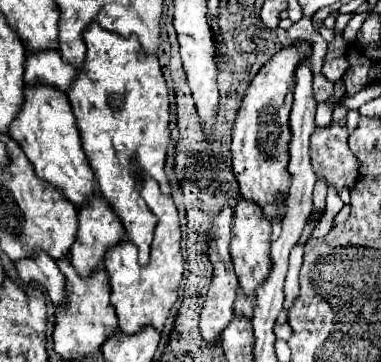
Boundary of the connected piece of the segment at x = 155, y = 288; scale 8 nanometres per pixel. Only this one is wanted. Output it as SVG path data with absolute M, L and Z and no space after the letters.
M144 177L144 187L140 191L144 201L148 203L148 209L158 217L158 225L154 231L152 251L150 251L150 263L146 267L138 265L136 259L136 245L130 241L122 241L120 247L114 247L106 257L106 271L110 275L110 287L112 287L112 305L116 307L118 315L118 327L126 335L134 335L144 331L146 327L154 327L158 333L162 333L164 323L168 319L170 309L178 301L178 283L184 275L184 259L180 251L180 223L178 223L178 211L170 197L162 197L158 183L152 177Z

